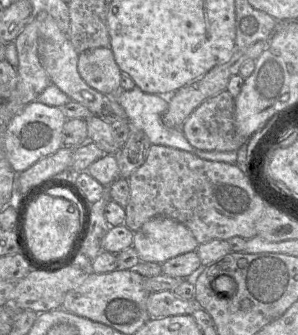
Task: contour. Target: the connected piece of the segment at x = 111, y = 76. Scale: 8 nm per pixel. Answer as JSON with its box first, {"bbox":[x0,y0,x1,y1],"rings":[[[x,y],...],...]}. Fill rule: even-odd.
{"bbox":[78,47,121,97],"rings":[[[110,47],[80,53],[78,72],[86,84],[104,95],[114,97],[121,90],[121,70]]]}

